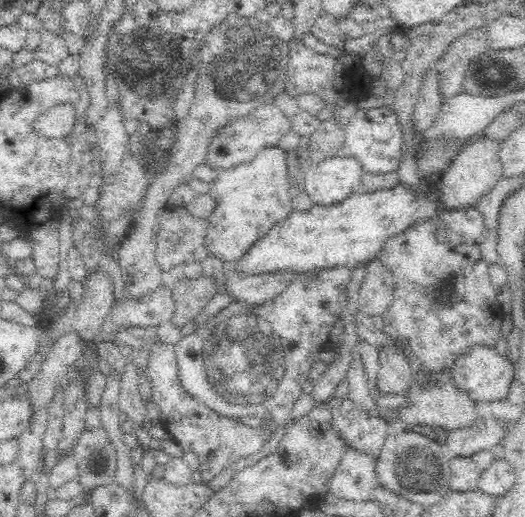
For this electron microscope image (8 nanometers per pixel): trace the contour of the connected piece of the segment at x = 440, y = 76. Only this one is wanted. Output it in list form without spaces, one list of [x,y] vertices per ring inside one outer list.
[[[485,27],[468,30],[456,38],[433,66],[438,81],[438,93],[443,101],[457,96],[463,90],[463,78],[472,58],[487,48]]]

